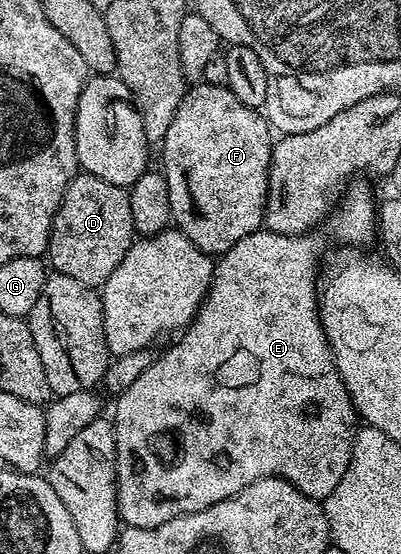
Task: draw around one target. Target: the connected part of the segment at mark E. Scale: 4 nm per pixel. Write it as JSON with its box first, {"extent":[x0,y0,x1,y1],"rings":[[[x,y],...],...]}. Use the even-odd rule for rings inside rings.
{"extent":[112,228,360,528],"rings":[[[259,228],[255,234],[244,236],[244,240],[240,240],[240,244],[232,244],[232,248],[228,248],[226,254],[221,255],[217,259],[214,267],[214,278],[210,281],[210,291],[206,293],[206,299],[202,302],[202,307],[198,309],[198,314],[194,317],[194,321],[181,331],[179,342],[174,342],[165,351],[159,353],[158,358],[152,364],[152,368],[146,369],[136,381],[133,382],[132,388],[128,388],[124,393],[117,395],[114,406],[114,414],[112,413],[112,421],[114,423],[114,435],[116,436],[116,472],[118,473],[118,516],[126,526],[139,526],[140,528],[156,528],[160,524],[168,524],[168,520],[179,518],[185,514],[192,512],[200,512],[204,508],[212,508],[212,504],[220,504],[220,500],[228,500],[228,496],[236,496],[236,492],[244,492],[244,488],[248,484],[252,484],[256,480],[264,480],[265,478],[283,478],[288,480],[300,492],[304,492],[304,496],[309,498],[325,499],[334,488],[338,485],[344,472],[348,469],[350,457],[352,456],[353,442],[356,427],[359,425],[360,419],[358,413],[354,410],[354,405],[350,399],[350,393],[344,388],[340,372],[334,363],[334,354],[330,350],[330,345],[326,339],[326,333],[322,327],[322,317],[318,315],[318,299],[320,297],[320,270],[318,274],[318,242],[313,238],[314,234],[305,232],[303,234],[277,234],[265,228]]]}

